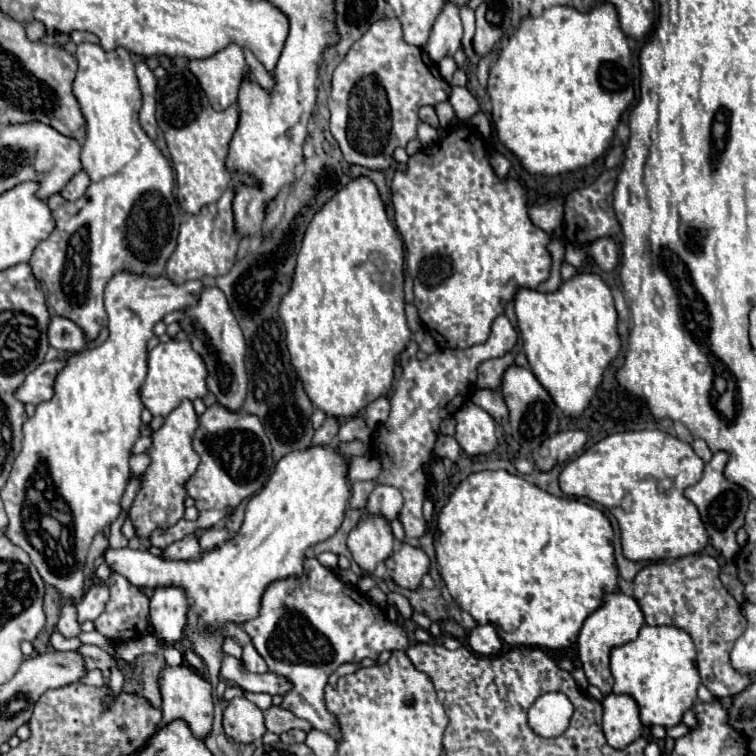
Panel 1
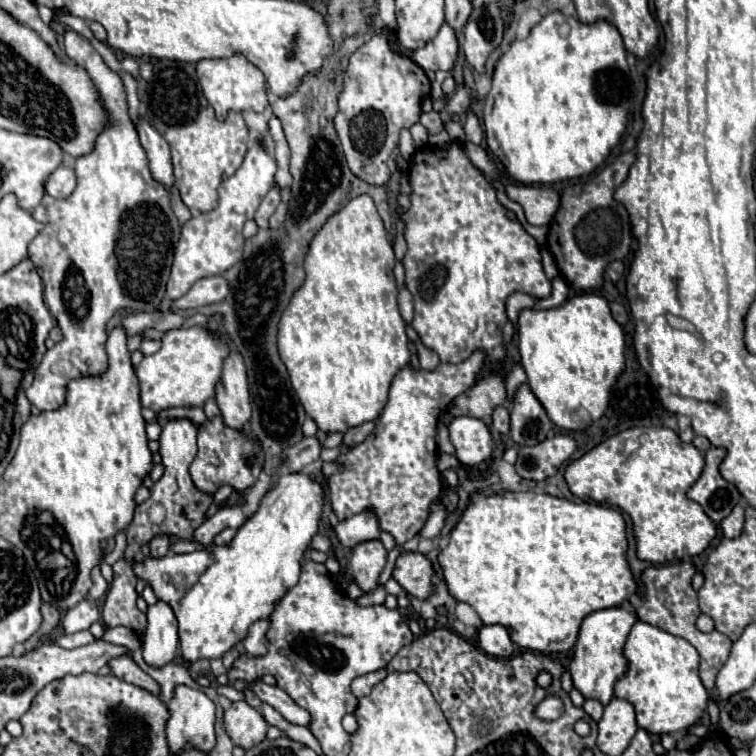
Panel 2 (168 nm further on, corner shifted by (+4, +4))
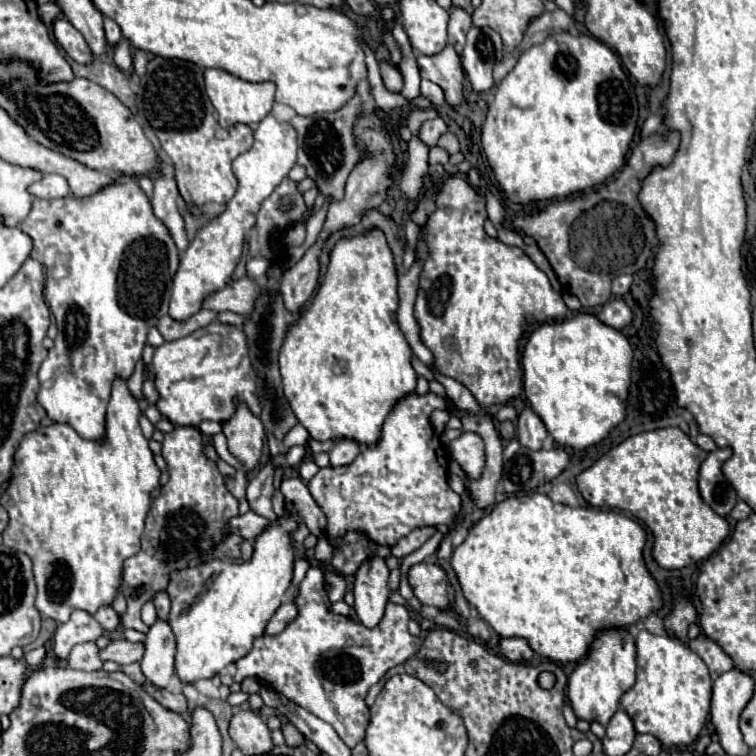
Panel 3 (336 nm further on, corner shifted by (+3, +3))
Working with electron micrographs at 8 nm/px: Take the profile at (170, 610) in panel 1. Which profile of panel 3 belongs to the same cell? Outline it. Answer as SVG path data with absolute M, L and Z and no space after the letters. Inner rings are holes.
M156 619L156 623L146 633L144 657L140 661L142 673L156 687L166 687L174 675L174 649L176 639L170 623Z

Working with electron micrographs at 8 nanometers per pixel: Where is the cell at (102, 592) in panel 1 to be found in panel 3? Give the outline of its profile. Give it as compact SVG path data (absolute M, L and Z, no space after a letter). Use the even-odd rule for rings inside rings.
M76 609L66 623L58 625L54 635L54 653L60 659L66 659L76 643L96 641L102 633L102 625L90 613L82 613L82 609Z

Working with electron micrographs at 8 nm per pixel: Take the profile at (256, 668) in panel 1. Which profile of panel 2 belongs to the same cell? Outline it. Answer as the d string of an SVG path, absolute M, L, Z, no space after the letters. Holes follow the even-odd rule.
M259 620L257 624L253 624L253 628L249 628L249 636L243 640L245 654L249 656L267 654L267 638L265 638L267 630L269 630L269 620Z

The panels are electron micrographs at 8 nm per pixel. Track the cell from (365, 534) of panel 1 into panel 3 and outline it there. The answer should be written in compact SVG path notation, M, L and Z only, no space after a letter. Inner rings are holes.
M378 555L362 561L354 575L354 609L358 621L366 627L376 627L384 615L384 605L388 601L388 567Z

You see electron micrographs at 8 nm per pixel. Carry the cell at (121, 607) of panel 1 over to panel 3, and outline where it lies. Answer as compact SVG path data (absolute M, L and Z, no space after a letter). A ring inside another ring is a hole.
M174 427L164 435L162 457L168 463L170 479L160 489L158 499L154 499L150 505L140 551L124 561L122 593L128 607L120 617L122 627L132 627L146 633L148 625L144 625L140 619L142 605L150 601L156 591L166 589L168 573L198 565L198 557L214 543L224 539L222 527L226 521L238 515L238 501L226 489L224 477L220 475L216 463L202 457L202 447L204 443L198 427Z

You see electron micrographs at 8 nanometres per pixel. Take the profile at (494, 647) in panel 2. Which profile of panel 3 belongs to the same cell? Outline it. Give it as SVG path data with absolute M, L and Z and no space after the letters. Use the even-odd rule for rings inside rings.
M504 637L504 639L500 639L500 651L508 661L514 661L514 663L530 661L532 655L534 655L528 641L520 639L520 637L510 637L510 639Z

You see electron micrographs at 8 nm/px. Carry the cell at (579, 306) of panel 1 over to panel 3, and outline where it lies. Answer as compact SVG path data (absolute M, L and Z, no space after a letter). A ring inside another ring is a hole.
M594 313L538 325L524 345L522 369L526 399L560 447L586 449L624 419L632 349L618 329L604 325Z

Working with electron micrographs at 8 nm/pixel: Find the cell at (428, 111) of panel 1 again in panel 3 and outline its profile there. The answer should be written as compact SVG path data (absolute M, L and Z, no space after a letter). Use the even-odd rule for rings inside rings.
M438 117L438 119L432 119L432 121L424 121L422 127L420 127L420 139L428 145L428 147L434 147L436 141L440 139L440 135L448 133L448 125Z

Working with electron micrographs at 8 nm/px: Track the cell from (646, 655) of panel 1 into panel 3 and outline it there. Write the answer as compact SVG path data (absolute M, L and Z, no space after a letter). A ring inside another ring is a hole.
M646 629L638 633L636 649L636 683L622 695L620 705L634 721L636 733L650 733L666 747L690 745L702 731L710 711L712 681L706 663L678 639L658 637Z

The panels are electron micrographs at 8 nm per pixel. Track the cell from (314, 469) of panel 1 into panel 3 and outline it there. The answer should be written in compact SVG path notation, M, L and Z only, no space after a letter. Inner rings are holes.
M290 503L284 505L284 511L286 515L268 523L256 537L250 561L224 563L212 559L190 569L180 569L170 577L170 625L178 645L176 675L180 681L194 683L214 677L228 663L244 657L252 649L254 639L264 635L266 623L282 605L294 571L292 533L298 529L300 517L292 511Z

